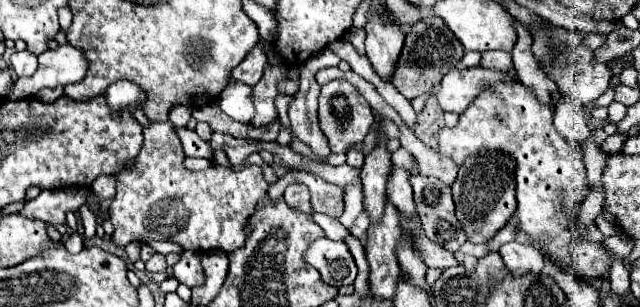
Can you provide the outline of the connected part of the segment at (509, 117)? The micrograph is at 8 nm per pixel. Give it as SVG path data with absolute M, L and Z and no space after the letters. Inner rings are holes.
M494 82L484 90L474 104L460 116L454 128L440 130L438 150L448 154L458 166L466 156L478 152L480 148L498 148L510 154L518 162L516 170L516 198L520 228L534 236L542 236L548 242L540 248L550 254L550 258L564 266L574 276L592 282L598 274L608 274L610 270L610 252L602 244L590 244L580 238L576 218L566 214L560 206L560 190L572 190L578 200L586 198L586 168L578 150L562 138L554 124L554 108L542 106L530 88L522 82Z

